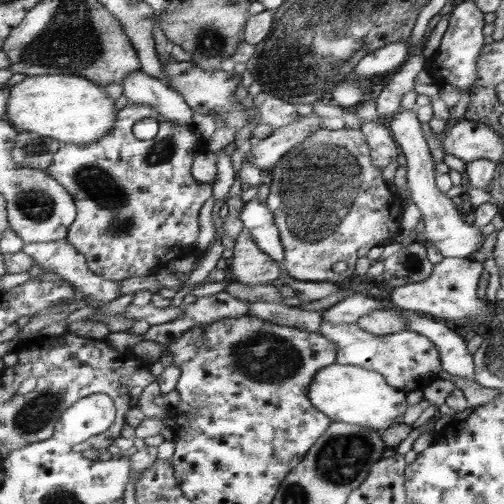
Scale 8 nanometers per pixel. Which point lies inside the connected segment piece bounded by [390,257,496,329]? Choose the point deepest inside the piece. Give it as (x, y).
(449, 292)

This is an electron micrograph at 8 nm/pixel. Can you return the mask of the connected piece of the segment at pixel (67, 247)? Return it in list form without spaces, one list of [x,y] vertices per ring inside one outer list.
[[[66,238],[54,242],[32,242],[24,245],[24,254],[31,256],[43,271],[52,271],[60,278],[70,283],[83,294],[88,295],[89,305],[95,307],[107,305],[115,298],[120,297],[120,282],[104,279],[90,271],[83,254],[80,254]]]

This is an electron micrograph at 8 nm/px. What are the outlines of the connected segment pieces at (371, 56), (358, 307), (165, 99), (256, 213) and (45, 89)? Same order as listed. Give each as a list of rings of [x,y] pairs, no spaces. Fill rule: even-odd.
[[[396,42],[396,44],[386,44],[382,48],[369,52],[359,60],[354,74],[359,80],[372,78],[390,72],[390,70],[400,69],[405,61],[407,52],[406,42]]]
[[[351,294],[322,312],[323,320],[330,324],[354,323],[361,316],[381,309],[381,302],[368,295]]]
[[[140,70],[128,75],[122,85],[128,104],[149,104],[169,121],[191,124],[193,110],[186,104],[183,96],[168,87],[162,79]]]
[[[253,199],[244,203],[239,213],[239,222],[255,239],[255,243],[283,269],[284,245],[281,243],[279,230],[274,224],[272,212],[266,203]]]
[[[49,74],[40,76],[28,75],[24,80],[12,87],[9,102],[8,119],[19,131],[34,132],[39,136],[54,138],[64,145],[86,145],[100,141],[106,137],[118,123],[118,113],[112,99],[102,85],[88,80],[88,77],[71,74]]]

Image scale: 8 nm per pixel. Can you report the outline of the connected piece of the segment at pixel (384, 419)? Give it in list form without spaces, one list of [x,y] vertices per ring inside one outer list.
[[[338,362],[324,367],[316,374],[309,386],[308,395],[311,403],[320,412],[327,414],[332,422],[356,424],[382,431],[392,427],[396,418],[404,416],[408,405],[408,394],[404,390],[392,388],[386,377],[379,372]]]

